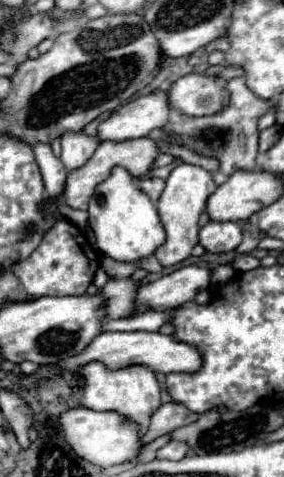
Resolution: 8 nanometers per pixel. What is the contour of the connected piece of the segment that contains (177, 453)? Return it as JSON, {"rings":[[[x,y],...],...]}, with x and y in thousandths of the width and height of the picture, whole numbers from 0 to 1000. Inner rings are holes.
{"rings":[[[592,927],[585,935],[570,935],[549,948],[549,960],[585,960],[585,964],[634,964],[662,952],[662,935],[648,935],[648,927]]]}

